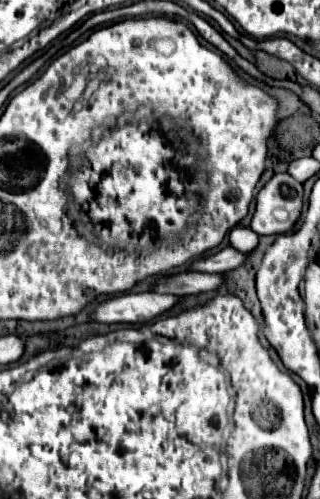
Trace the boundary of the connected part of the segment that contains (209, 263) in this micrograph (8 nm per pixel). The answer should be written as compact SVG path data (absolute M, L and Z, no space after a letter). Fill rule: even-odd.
M227 246L223 248L221 252L209 256L209 258L201 258L201 260L195 260L191 264L193 270L197 272L227 272L227 270L235 270L239 268L241 264L247 262L247 256L245 252L239 252L235 250L233 246Z

